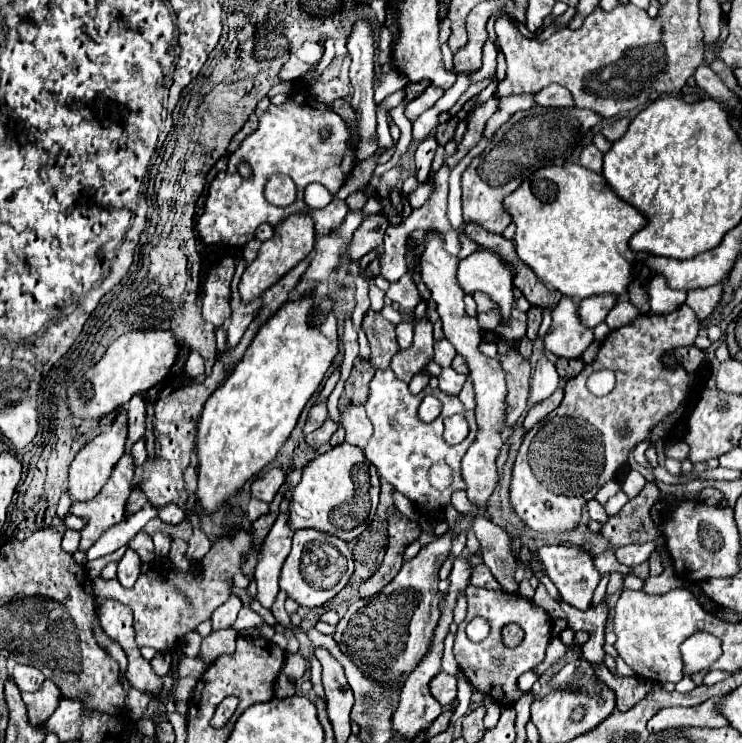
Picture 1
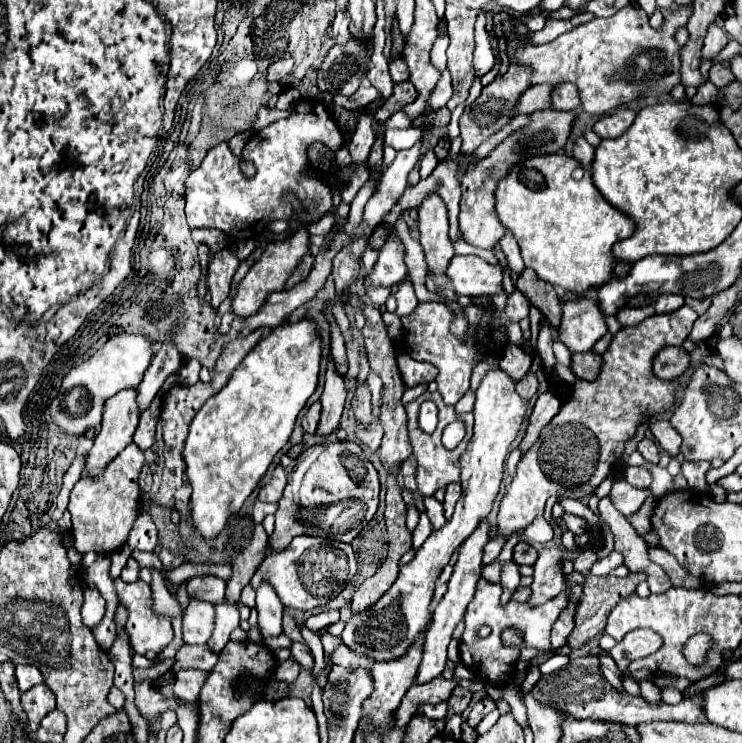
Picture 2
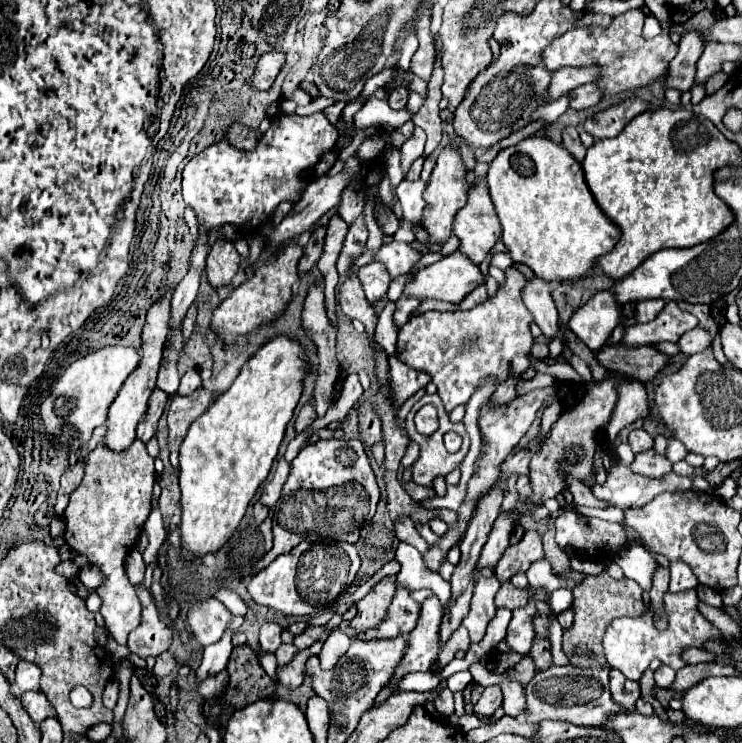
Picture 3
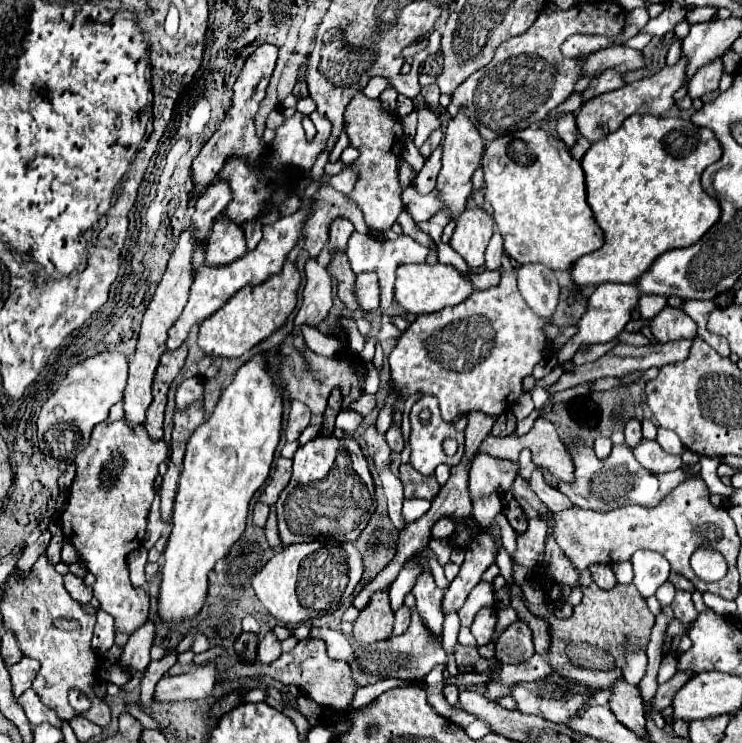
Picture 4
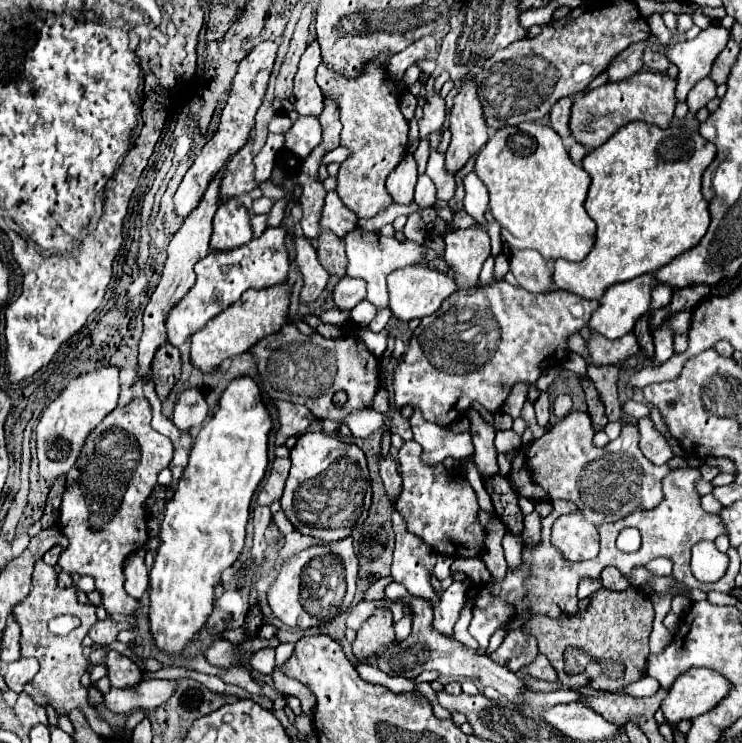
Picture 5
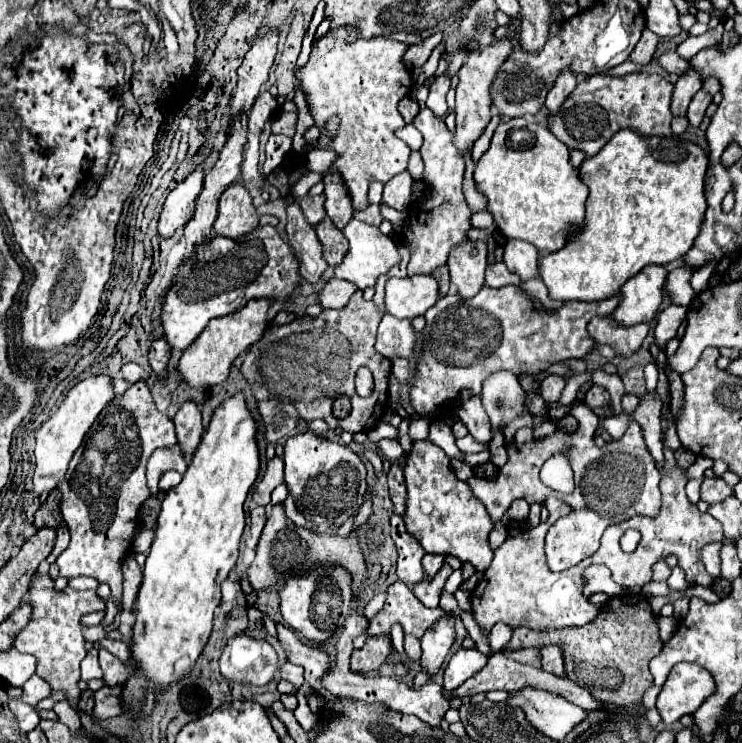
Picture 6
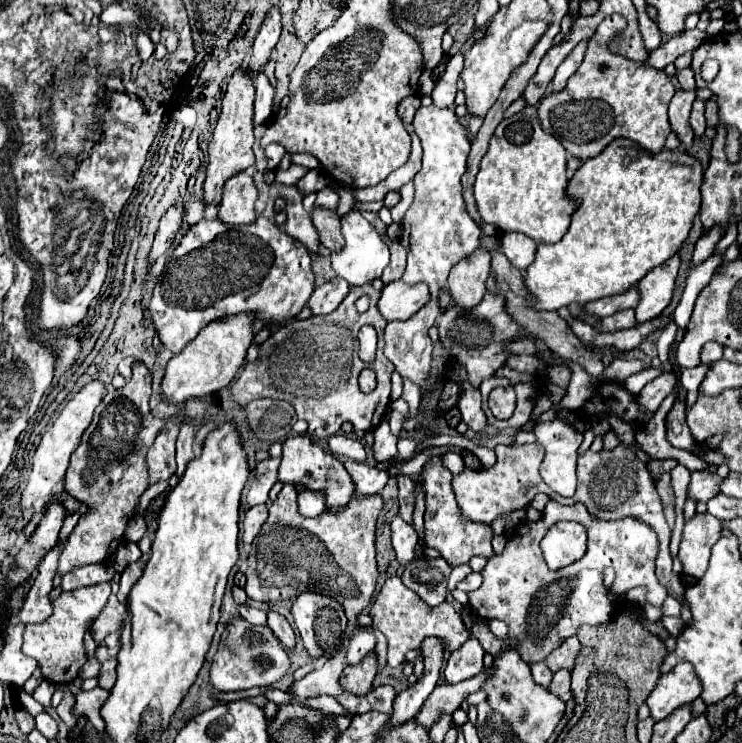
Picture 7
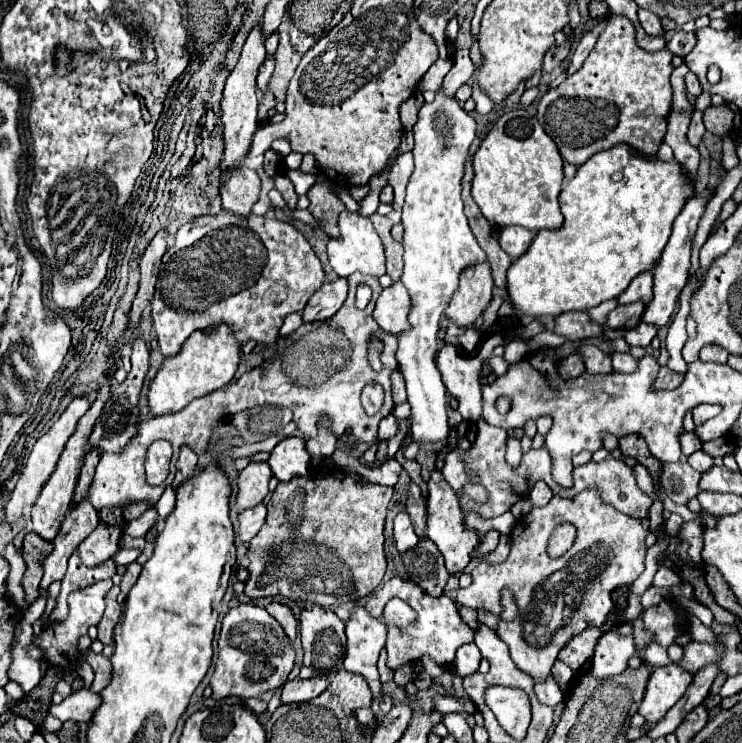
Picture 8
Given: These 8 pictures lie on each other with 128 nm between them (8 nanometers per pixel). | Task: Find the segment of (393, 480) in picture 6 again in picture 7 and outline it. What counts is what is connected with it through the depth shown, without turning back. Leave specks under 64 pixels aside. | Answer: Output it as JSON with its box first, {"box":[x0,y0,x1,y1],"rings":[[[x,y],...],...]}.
{"box":[398,476,416,524],"rings":[[[398,476],[398,500],[400,500],[400,516],[404,522],[412,524],[412,514],[414,514],[414,498],[416,498],[416,484],[410,476]]]}

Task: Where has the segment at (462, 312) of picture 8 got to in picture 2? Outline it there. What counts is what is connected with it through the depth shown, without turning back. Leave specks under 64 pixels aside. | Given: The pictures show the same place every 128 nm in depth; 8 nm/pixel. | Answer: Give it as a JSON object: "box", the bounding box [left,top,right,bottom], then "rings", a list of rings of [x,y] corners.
{"box":[460,110,576,250],"rings":[[[538,110],[532,114],[532,122],[514,134],[510,134],[506,140],[502,140],[486,158],[470,166],[470,170],[462,176],[462,198],[460,198],[460,232],[462,238],[478,248],[492,250],[498,240],[506,234],[506,228],[502,228],[500,220],[496,218],[494,210],[494,188],[496,182],[504,176],[506,170],[510,170],[522,156],[534,156],[534,154],[554,154],[564,148],[572,120],[576,118],[574,112],[560,112],[560,110]]]}

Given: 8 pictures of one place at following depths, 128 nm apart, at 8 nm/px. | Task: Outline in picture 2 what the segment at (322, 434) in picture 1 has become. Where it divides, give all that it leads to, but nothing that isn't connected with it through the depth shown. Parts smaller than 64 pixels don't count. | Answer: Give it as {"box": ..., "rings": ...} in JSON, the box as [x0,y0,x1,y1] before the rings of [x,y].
{"box":[316,356,346,434],"rings":[[[330,356],[326,376],[324,376],[324,392],[322,392],[322,398],[320,398],[322,416],[320,416],[316,434],[332,434],[338,428],[342,410],[344,410],[344,402],[346,402],[344,378],[342,378],[342,374],[336,372],[334,360]]]}

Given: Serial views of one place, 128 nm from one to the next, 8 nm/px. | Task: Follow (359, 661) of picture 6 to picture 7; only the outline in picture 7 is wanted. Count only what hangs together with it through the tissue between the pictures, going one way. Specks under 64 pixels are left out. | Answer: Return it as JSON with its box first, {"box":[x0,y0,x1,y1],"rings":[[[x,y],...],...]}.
{"box":[340,654,376,696],"rings":[[[370,654],[362,664],[346,666],[340,676],[342,690],[354,694],[354,696],[366,696],[372,688],[372,680],[376,676],[376,654]]]}

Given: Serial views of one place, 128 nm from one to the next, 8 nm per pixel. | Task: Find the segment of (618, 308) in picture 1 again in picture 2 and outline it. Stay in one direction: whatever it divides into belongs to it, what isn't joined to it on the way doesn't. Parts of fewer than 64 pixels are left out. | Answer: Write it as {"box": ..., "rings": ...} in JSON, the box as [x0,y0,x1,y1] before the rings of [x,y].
{"box":[618,304,656,326],"rings":[[[654,304],[642,306],[642,308],[624,308],[618,312],[618,320],[622,326],[638,326],[646,318],[650,318],[654,312],[656,312]]]}

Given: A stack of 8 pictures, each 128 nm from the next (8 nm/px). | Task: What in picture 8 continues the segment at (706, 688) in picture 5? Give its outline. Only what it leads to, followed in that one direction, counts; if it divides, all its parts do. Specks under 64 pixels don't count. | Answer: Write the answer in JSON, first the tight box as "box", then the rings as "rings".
{"box":[638,664,692,724],"rings":[[[678,664],[654,668],[648,678],[638,714],[642,714],[648,724],[656,724],[684,696],[690,682],[692,674]]]}

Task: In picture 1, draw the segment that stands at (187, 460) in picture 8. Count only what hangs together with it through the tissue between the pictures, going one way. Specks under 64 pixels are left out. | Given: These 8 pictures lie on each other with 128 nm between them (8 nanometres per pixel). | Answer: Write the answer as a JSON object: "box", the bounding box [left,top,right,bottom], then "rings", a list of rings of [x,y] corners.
{"box":[184,352,204,378],"rings":[[[190,352],[188,360],[184,364],[184,372],[190,378],[196,378],[196,376],[200,376],[204,372],[204,360],[202,360],[202,356],[198,352]]]}

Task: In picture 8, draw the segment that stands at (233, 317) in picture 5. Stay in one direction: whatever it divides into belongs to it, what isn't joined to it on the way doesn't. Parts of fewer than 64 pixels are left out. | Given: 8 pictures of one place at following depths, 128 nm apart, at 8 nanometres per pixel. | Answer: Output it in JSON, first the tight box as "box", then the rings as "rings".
{"box":[148,326,240,416],"rings":[[[226,326],[206,328],[202,332],[194,332],[180,348],[180,352],[172,358],[166,358],[150,382],[148,388],[148,408],[154,416],[174,414],[188,406],[194,398],[202,398],[214,390],[224,388],[232,378],[240,362],[240,344],[230,336]]]}

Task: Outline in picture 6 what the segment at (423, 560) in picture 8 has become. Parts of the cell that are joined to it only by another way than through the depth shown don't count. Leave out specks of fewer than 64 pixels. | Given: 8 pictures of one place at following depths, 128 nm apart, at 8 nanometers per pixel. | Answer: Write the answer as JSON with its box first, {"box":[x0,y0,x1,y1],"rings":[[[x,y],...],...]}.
{"box":[412,562,452,608],"rings":[[[448,562],[442,564],[442,568],[436,572],[434,578],[424,578],[420,582],[416,582],[412,586],[412,592],[416,594],[416,598],[428,606],[428,608],[438,608],[438,602],[440,602],[440,594],[444,590],[444,584],[448,580],[448,576],[452,574],[452,566]]]}

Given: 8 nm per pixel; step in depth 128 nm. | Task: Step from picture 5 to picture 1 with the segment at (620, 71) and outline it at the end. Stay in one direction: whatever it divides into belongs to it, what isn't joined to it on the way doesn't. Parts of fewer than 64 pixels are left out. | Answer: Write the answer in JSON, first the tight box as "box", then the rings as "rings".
{"box":[536,84,574,108],"rings":[[[552,84],[536,94],[536,104],[538,106],[554,106],[554,108],[570,108],[570,106],[574,106],[574,98],[568,88]]]}

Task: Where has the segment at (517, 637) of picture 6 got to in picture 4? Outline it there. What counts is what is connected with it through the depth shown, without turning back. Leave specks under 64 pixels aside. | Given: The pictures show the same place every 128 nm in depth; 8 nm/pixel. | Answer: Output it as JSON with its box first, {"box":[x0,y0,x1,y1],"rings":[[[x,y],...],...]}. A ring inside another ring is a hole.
{"box":[526,584,656,690],"rings":[[[590,584],[584,588],[584,598],[578,606],[574,606],[574,614],[568,620],[554,618],[554,612],[546,606],[534,606],[530,602],[526,602],[526,606],[530,612],[534,612],[534,616],[544,618],[550,626],[550,648],[546,658],[552,664],[554,672],[570,682],[578,682],[594,690],[610,688],[622,680],[622,670],[626,666],[622,646],[626,640],[640,648],[648,646],[656,620],[634,584],[616,584],[612,590],[602,590],[596,584]],[[588,662],[600,662],[596,666],[598,670],[588,668]]]}

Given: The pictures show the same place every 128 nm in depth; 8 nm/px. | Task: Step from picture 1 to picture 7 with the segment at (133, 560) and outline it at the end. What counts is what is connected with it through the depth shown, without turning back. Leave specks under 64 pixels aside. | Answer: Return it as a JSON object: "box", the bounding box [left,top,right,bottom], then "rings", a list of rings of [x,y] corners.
{"box":[118,562,144,604],"rings":[[[132,562],[132,564],[128,564],[126,570],[122,572],[120,590],[118,590],[118,600],[120,600],[122,604],[126,604],[128,592],[130,592],[130,588],[138,582],[138,578],[142,576],[142,570],[144,570],[144,564],[142,564],[142,562]]]}

